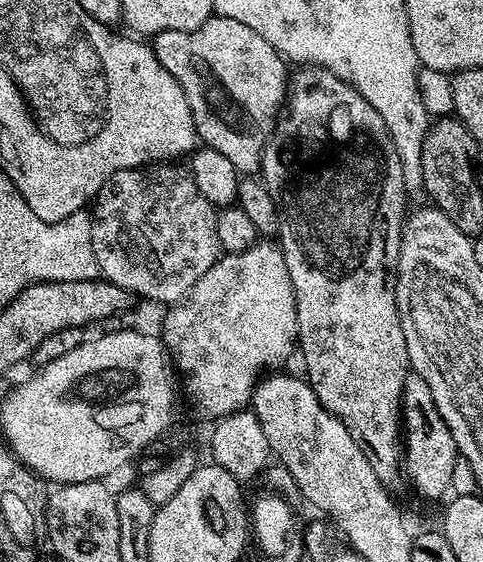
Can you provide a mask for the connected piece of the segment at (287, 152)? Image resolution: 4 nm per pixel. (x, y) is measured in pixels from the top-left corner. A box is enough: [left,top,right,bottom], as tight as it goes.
[260,65,411,485]

